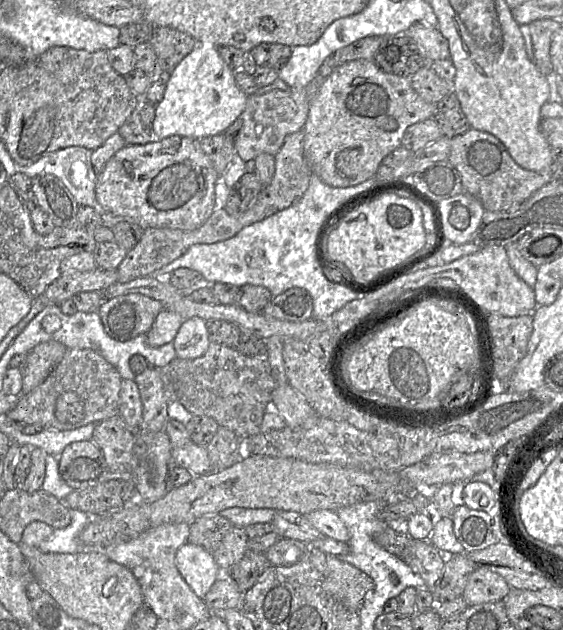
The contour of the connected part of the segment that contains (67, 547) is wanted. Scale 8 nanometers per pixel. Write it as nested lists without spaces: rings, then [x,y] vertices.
[[[70,509],[71,523],[63,529],[56,529],[52,535],[39,544],[40,551],[45,553],[76,554],[86,548],[80,542],[80,534],[91,519],[87,513]]]

